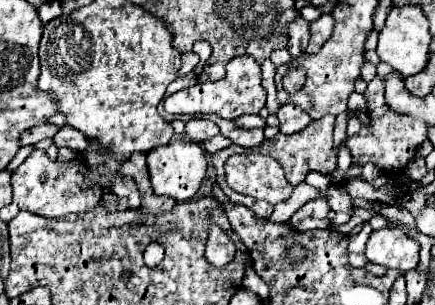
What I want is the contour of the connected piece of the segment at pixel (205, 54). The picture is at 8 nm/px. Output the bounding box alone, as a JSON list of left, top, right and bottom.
[193,41,211,75]

